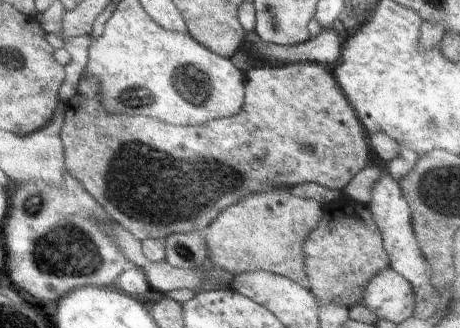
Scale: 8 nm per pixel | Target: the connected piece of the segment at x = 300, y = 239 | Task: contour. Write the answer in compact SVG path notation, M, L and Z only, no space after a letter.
M285 189L260 190L223 209L201 235L212 267L233 276L259 269L283 275L311 291L305 273L303 243L322 219L323 206L318 201L297 197Z

